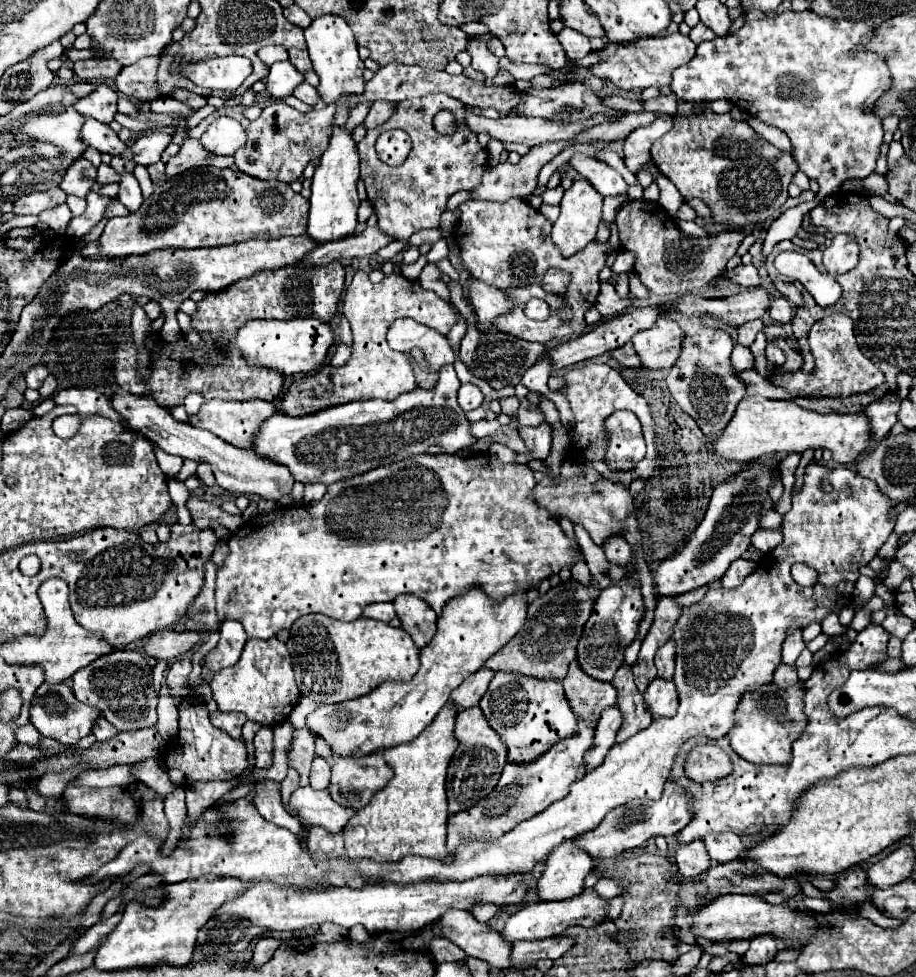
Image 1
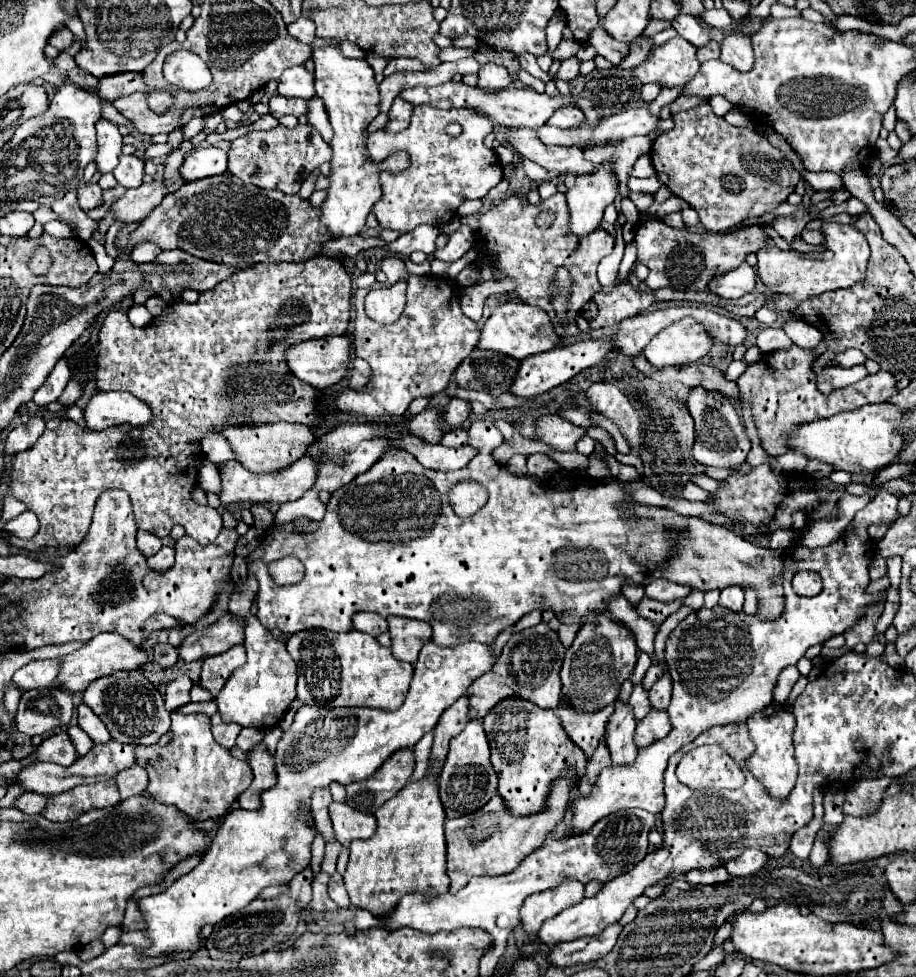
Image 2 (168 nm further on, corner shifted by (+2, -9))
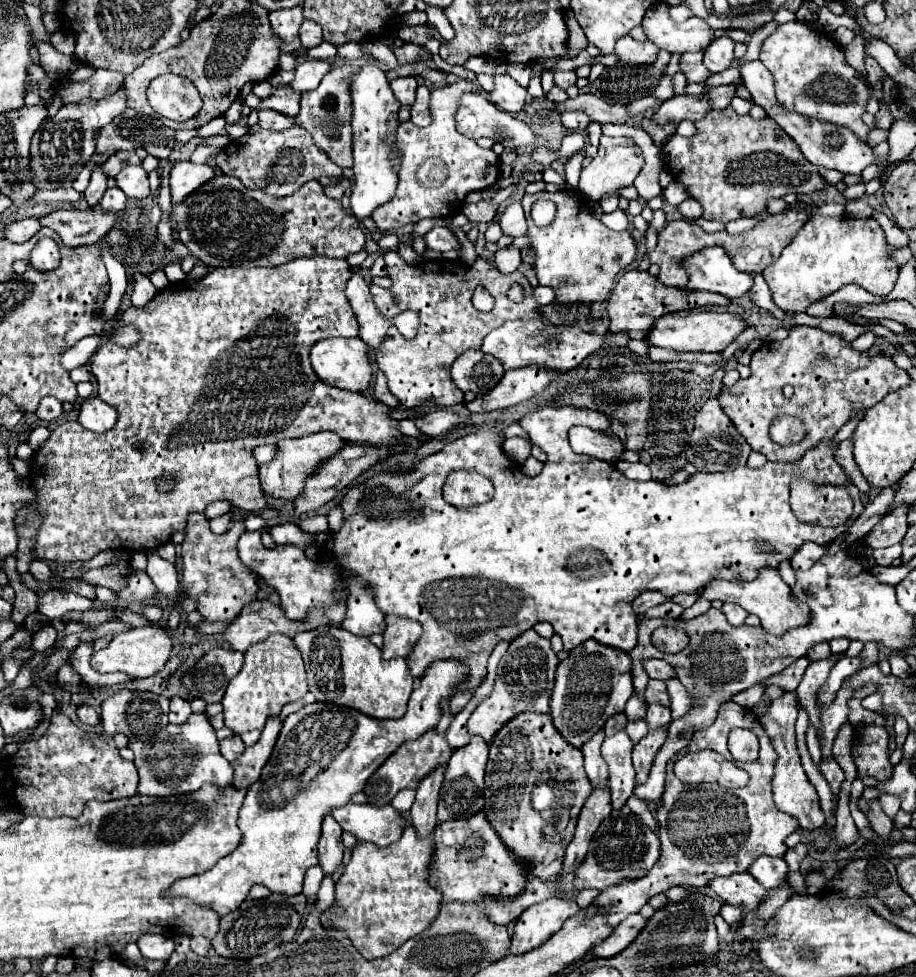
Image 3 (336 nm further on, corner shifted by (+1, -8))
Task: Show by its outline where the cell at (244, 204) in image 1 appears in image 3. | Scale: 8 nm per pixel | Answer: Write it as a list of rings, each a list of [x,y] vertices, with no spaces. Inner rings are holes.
[[[216,175],[210,183],[202,185],[182,207],[172,207],[170,215],[172,227],[180,231],[182,243],[188,247],[192,255],[196,255],[208,267],[278,267],[298,257],[338,257],[344,259],[350,253],[356,253],[364,247],[364,231],[354,215],[348,215],[342,209],[340,201],[326,197],[322,185],[318,181],[310,181],[302,185],[290,197],[270,197],[264,191],[254,191],[244,187],[238,179],[228,175]]]

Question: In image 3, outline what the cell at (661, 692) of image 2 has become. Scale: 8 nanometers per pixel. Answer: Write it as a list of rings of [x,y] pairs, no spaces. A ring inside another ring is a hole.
[[[658,703],[648,705],[646,723],[648,723],[648,729],[650,729],[650,731],[668,725],[668,723],[670,723],[670,709],[668,709],[668,707],[662,707],[662,705],[658,705]]]

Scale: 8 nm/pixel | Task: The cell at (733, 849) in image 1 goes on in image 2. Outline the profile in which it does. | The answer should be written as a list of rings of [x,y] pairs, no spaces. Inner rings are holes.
[[[745,850],[741,856],[729,860],[723,864],[723,868],[729,872],[729,876],[749,876],[759,872],[767,862],[767,856],[761,850]]]

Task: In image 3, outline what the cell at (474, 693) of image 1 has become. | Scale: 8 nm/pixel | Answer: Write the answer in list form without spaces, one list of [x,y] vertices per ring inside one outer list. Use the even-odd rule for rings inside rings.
[[[444,765],[438,767],[434,773],[430,773],[416,791],[416,801],[410,809],[410,819],[420,839],[432,835],[434,827],[438,825],[436,805],[438,805],[438,793],[440,793],[442,779],[444,779]]]

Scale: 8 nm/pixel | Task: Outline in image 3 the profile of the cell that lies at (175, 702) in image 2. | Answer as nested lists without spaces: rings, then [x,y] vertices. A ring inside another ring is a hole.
[[[172,697],[170,699],[170,723],[174,725],[182,725],[188,721],[188,717],[192,715],[190,703],[184,701],[182,697]]]

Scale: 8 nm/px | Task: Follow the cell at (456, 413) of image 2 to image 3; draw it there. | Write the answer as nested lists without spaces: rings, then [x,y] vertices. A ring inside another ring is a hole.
[[[436,409],[432,413],[426,413],[418,419],[414,419],[414,423],[424,435],[440,437],[440,435],[446,435],[454,427],[456,419],[458,419],[458,415],[452,409]]]

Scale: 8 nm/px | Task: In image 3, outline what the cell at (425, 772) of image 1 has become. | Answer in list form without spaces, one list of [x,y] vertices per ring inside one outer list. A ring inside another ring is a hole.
[[[412,825],[406,827],[406,831],[402,833],[402,839],[398,839],[398,843],[392,843],[390,847],[374,847],[372,843],[358,843],[352,851],[350,863],[344,867],[344,873],[340,881],[336,883],[334,905],[342,907],[344,913],[342,915],[336,915],[332,911],[322,913],[320,917],[322,927],[346,931],[346,937],[352,941],[352,945],[358,949],[358,953],[364,959],[378,959],[378,957],[390,955],[404,941],[422,933],[436,919],[440,911],[440,899],[442,899],[440,891],[428,885],[428,865],[434,851],[432,845],[434,845],[432,835],[430,839],[418,839],[414,835]]]

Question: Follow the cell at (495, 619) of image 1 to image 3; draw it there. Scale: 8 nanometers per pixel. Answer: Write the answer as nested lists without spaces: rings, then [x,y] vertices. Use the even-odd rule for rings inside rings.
[[[446,659],[438,661],[428,667],[426,675],[418,681],[414,687],[410,701],[408,701],[408,711],[402,719],[396,721],[380,721],[372,719],[364,713],[358,713],[354,709],[338,707],[332,703],[312,703],[300,709],[298,713],[292,713],[286,717],[284,727],[280,731],[280,737],[274,745],[274,751],[262,769],[260,779],[248,787],[246,801],[240,809],[240,819],[238,827],[242,829],[242,843],[236,851],[220,859],[210,871],[186,879],[178,879],[166,895],[172,897],[186,897],[192,899],[200,905],[210,905],[218,915],[228,915],[234,911],[242,901],[246,900],[253,885],[260,884],[268,887],[272,893],[280,895],[298,895],[302,893],[302,883],[304,875],[310,867],[318,865],[318,853],[316,853],[316,843],[320,837],[320,827],[322,819],[334,809],[334,807],[344,807],[350,797],[358,791],[364,789],[368,777],[392,755],[404,741],[418,739],[426,731],[434,729],[436,723],[442,717],[440,701],[444,697],[452,697],[454,687],[464,679],[464,667],[462,663],[456,663],[456,659]]]

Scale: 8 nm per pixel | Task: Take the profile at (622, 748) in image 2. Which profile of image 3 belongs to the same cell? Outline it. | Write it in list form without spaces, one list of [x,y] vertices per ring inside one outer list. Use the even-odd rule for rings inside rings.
[[[618,731],[606,737],[602,745],[602,757],[608,763],[608,781],[612,791],[612,809],[622,809],[626,799],[634,791],[634,767],[632,767],[632,741],[626,731]]]

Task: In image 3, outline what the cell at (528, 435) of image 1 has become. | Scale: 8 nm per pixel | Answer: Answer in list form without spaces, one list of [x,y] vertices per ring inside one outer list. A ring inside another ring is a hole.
[[[528,457],[524,463],[522,463],[522,473],[526,473],[528,477],[534,477],[534,475],[538,475],[540,471],[542,471],[542,463],[538,461],[538,459],[534,459],[534,457]]]

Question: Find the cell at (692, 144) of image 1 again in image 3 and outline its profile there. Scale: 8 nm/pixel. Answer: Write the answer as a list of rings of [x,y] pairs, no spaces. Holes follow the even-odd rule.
[[[726,107],[726,109],[710,111],[706,119],[696,121],[696,127],[698,133],[690,139],[674,135],[674,139],[670,139],[670,143],[662,147],[662,155],[664,155],[664,165],[672,173],[672,177],[684,183],[688,193],[702,203],[704,219],[728,223],[740,217],[754,217],[756,213],[766,211],[766,201],[772,197],[784,197],[786,193],[806,195],[816,189],[828,187],[826,179],[818,173],[818,167],[812,165],[802,155],[800,147],[772,119],[754,121],[750,115],[736,115],[732,107]]]

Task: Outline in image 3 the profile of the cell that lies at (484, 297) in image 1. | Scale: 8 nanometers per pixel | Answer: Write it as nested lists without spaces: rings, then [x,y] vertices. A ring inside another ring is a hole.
[[[518,319],[518,321],[504,323],[502,327],[488,333],[484,343],[482,343],[482,351],[494,355],[504,365],[504,371],[536,365],[536,367],[546,367],[550,371],[562,373],[562,371],[574,369],[590,353],[594,353],[596,349],[606,347],[606,345],[626,347],[628,335],[608,333],[602,337],[602,335],[594,335],[594,333],[584,333],[584,331],[580,331],[580,327],[574,327],[574,325],[566,325],[566,327],[550,325],[550,327],[546,327],[542,321],[520,321]]]

